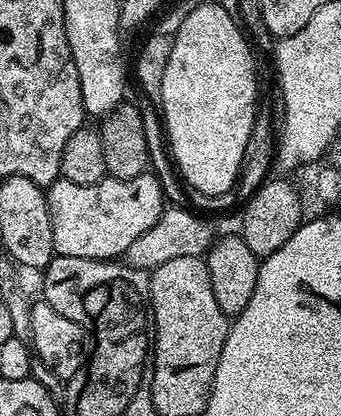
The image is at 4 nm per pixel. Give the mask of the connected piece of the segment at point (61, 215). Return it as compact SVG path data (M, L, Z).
M152 174L129 180L105 178L90 186L78 186L78 182L55 180L47 185L50 222L54 230L55 255L70 258L115 261L124 251L166 210L164 192Z

